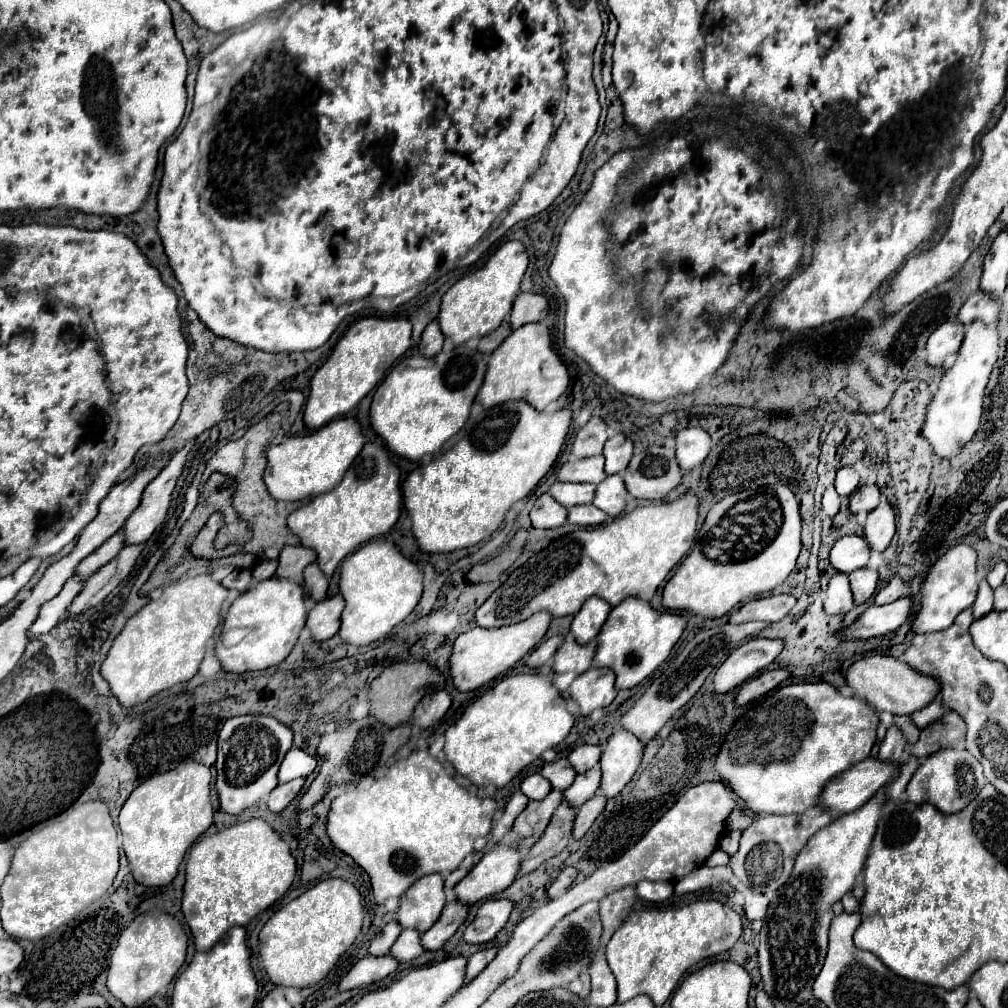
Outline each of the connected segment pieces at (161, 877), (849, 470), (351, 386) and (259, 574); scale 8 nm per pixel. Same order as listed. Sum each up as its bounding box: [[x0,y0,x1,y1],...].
[[120,762,212,886],[834,466,860,496],[304,318,412,430],[252,562,276,582]]

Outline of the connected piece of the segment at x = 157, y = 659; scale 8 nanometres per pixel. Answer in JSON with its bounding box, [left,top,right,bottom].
[100,574,228,708]

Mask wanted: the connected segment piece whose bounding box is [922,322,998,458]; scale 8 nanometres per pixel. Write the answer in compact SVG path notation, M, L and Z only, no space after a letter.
M974 322L966 328L958 358L940 380L938 392L932 396L924 422L924 436L938 456L954 456L978 430L982 416L982 396L988 376L998 358L998 332L994 326Z

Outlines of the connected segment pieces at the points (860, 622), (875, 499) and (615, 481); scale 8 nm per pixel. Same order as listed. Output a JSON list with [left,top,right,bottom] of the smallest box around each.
[[842,596,914,640],[850,484,880,514],[592,474,628,516]]

